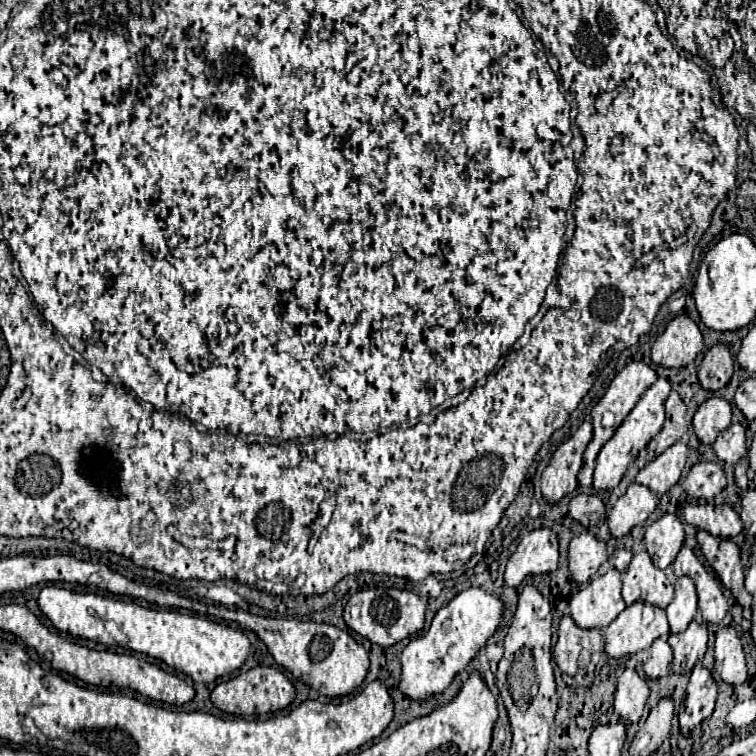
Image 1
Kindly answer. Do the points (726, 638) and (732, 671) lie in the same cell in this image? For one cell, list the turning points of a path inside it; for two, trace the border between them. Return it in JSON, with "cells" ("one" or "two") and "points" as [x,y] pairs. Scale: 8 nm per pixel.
{"cells":"one","points":[[729,655]]}

